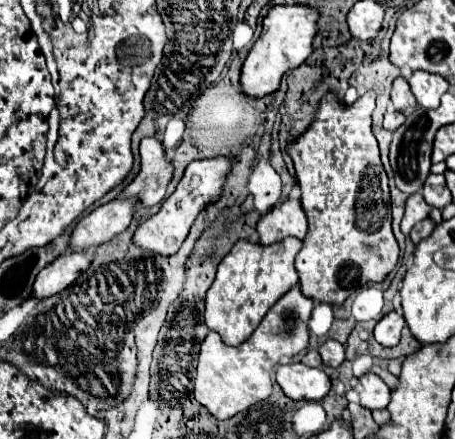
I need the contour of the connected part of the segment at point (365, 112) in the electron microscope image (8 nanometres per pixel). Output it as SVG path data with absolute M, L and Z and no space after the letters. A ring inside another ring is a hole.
M329 91L319 101L307 131L287 143L287 153L295 163L295 175L301 185L301 205L309 219L309 231L295 257L299 287L307 297L331 305L341 305L355 287L361 287L367 281L383 281L387 273L393 271L399 257L399 247L391 231L389 177L381 163L379 143L371 129L373 109L375 91L367 91L353 105L343 105L341 99Z

